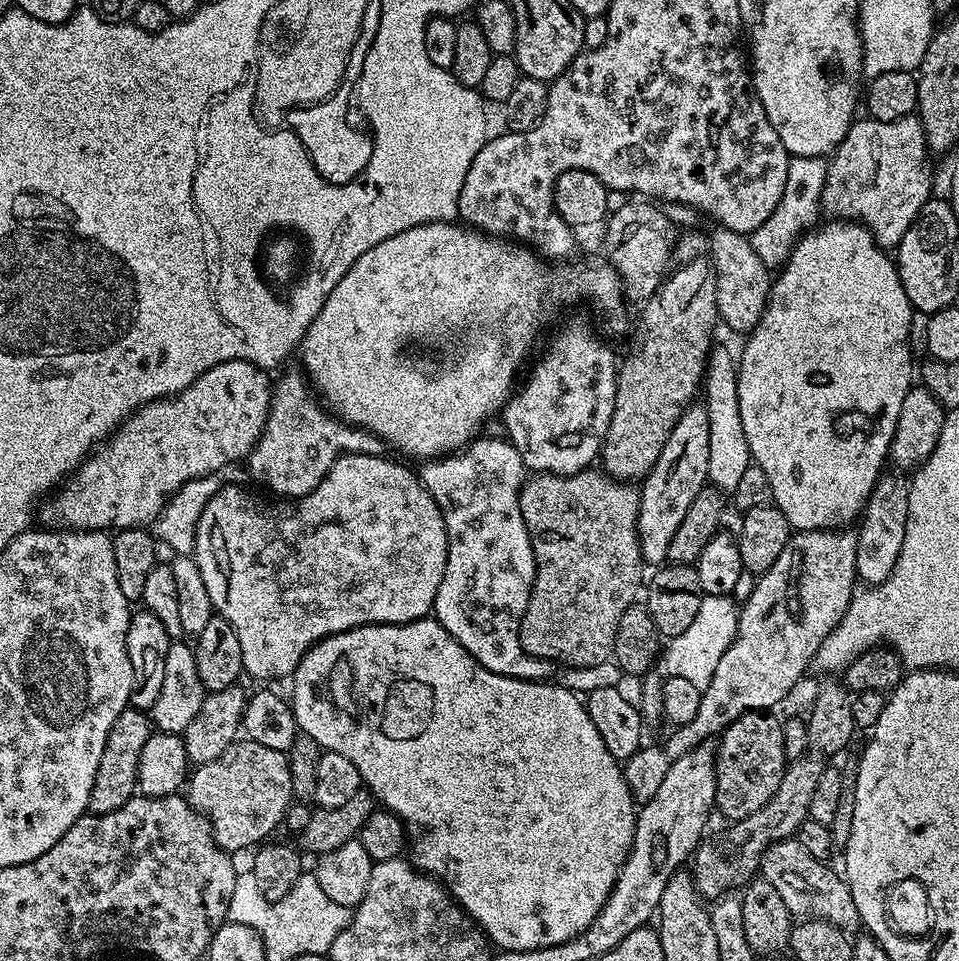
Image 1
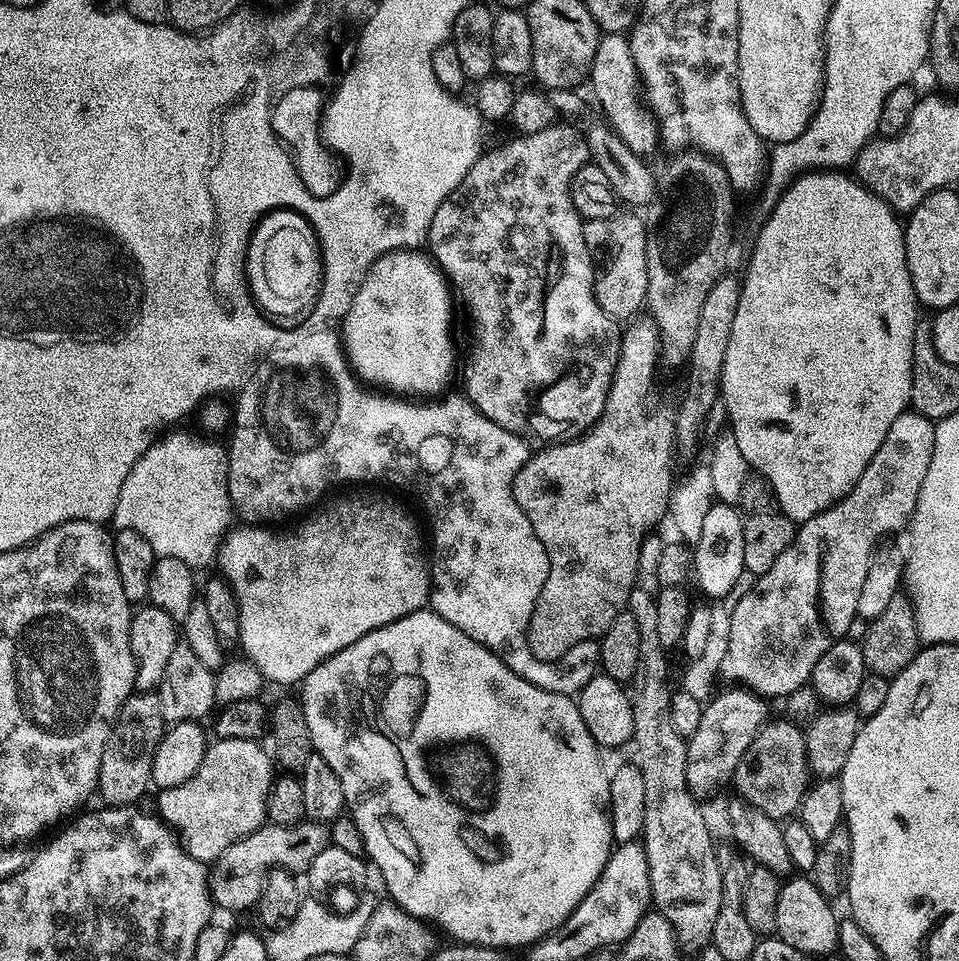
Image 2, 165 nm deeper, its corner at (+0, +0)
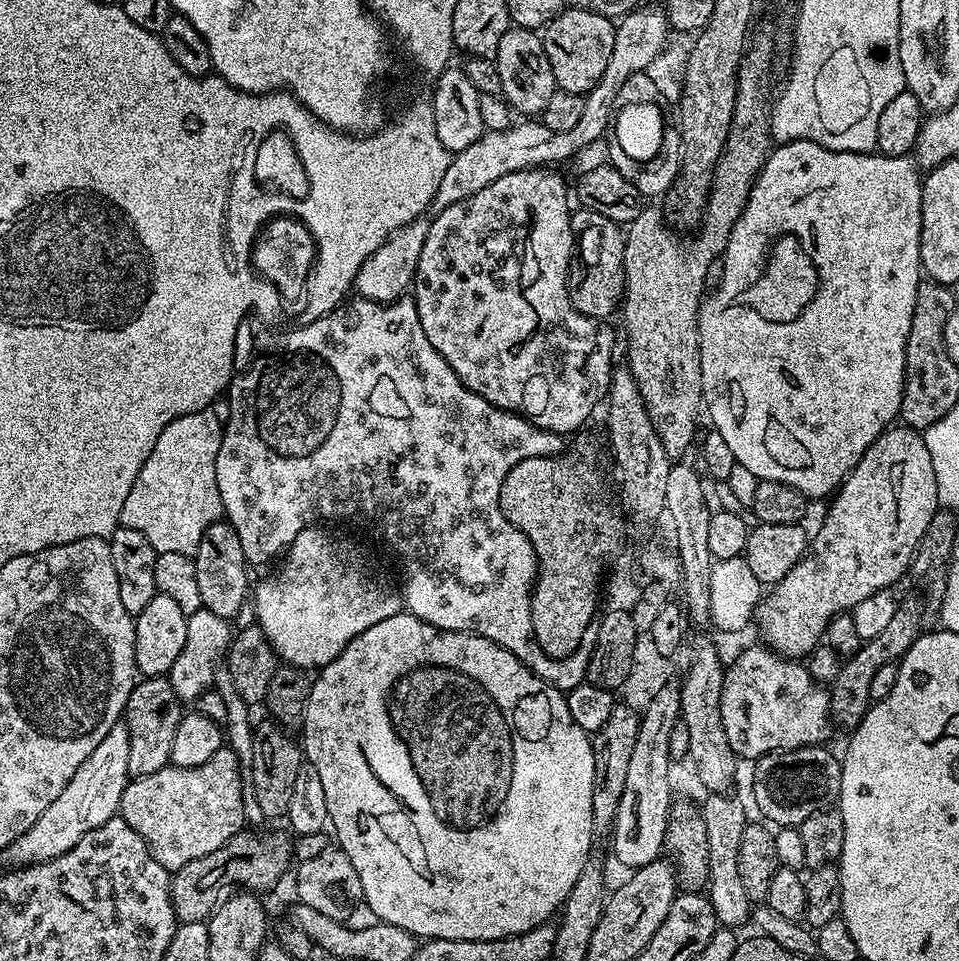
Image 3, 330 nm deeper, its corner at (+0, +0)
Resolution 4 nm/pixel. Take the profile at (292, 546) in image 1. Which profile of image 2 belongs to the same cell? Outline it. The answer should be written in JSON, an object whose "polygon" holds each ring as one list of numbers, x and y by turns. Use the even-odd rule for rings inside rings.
{"polygon":[[344,496,319,508,293,532,271,532,268,526,236,526,220,545,218,565,235,589,240,606,239,647,271,683,299,685,314,666,358,642,367,632,427,609,430,604,430,564,425,549,420,549,420,532,402,505,384,496]]}

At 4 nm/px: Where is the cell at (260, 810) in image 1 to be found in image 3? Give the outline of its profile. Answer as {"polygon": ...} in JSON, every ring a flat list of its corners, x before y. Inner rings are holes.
{"polygon":[[225,746,210,758,210,762,202,762,202,766,189,768,167,767,154,774,146,774,129,779,120,799,118,815,125,820,146,842,150,854,162,862,162,866,175,870,186,866,186,862,194,862,194,858,206,858,206,854,214,854,218,846,222,846,230,838,234,838,245,827,244,807,242,806,242,790,246,778,240,772,240,763,231,748]]}

